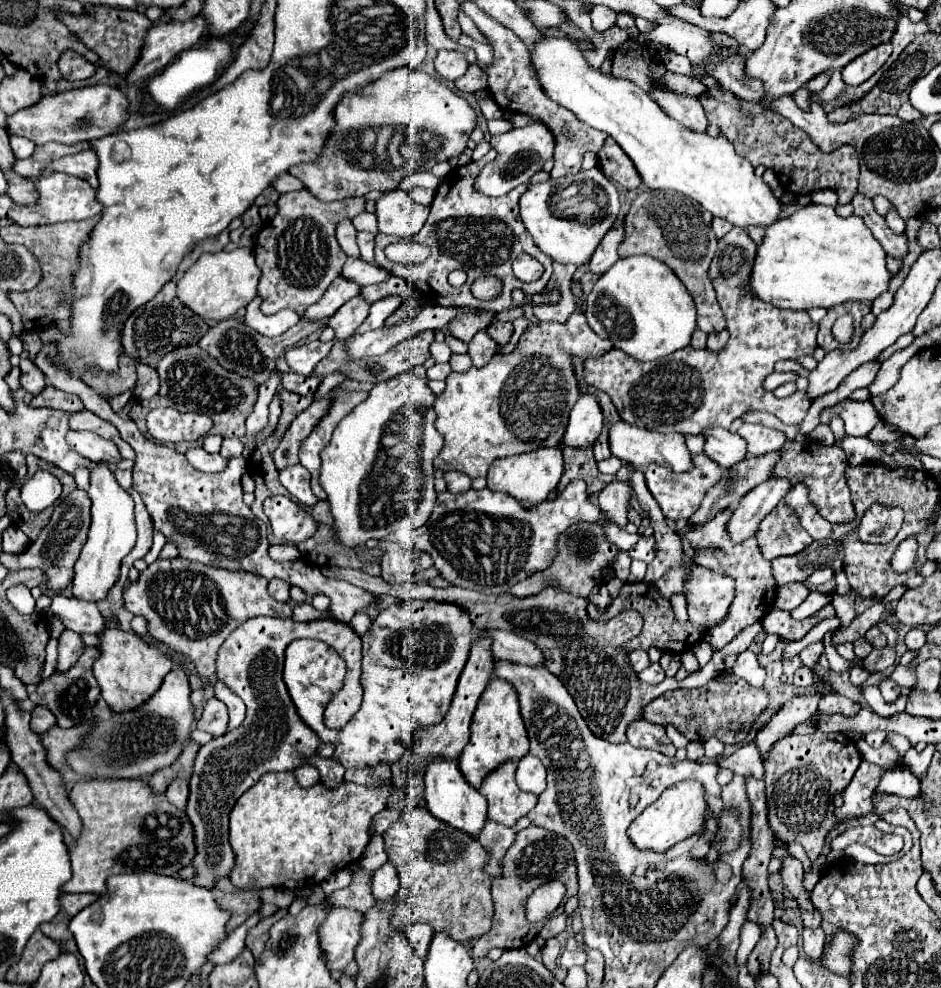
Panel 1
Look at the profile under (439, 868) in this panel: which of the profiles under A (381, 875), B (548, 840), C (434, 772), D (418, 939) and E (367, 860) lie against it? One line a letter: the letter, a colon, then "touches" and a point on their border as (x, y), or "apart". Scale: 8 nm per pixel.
A: touches (397, 877)
B: touches (493, 911)
C: touches (449, 825)
D: touches (420, 922)
E: touches (385, 847)

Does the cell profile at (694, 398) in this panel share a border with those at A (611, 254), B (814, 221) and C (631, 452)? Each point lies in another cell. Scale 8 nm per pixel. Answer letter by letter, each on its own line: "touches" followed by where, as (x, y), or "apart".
A: apart
B: touches (760, 298)
C: touches (650, 428)

